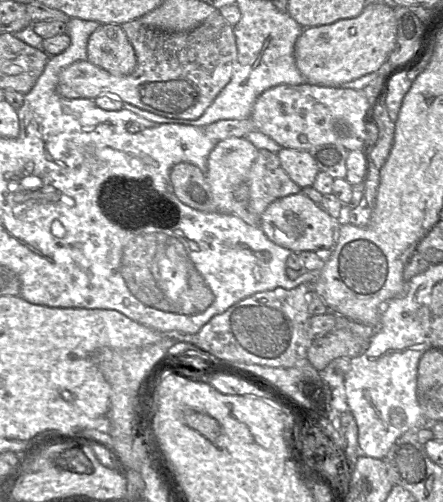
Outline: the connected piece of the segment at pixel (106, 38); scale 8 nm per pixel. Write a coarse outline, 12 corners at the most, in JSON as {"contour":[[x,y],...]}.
{"contour":[[117,24],[90,35],[87,61],[115,76],[137,65]]}

